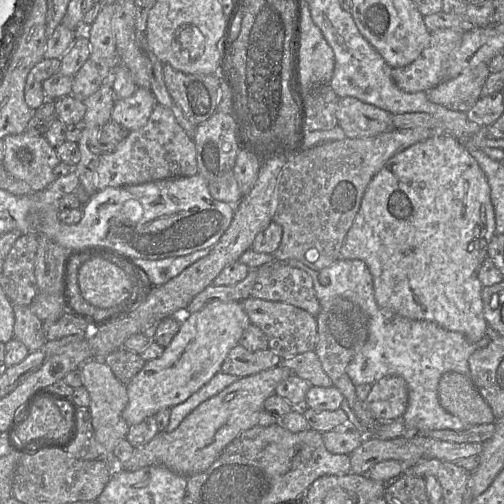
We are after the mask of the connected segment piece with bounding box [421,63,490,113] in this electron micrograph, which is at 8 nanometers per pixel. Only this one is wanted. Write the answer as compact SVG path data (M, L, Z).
M481 63L454 79L421 92L427 92L428 99L435 104L467 113L481 97L481 90L489 74L488 64Z

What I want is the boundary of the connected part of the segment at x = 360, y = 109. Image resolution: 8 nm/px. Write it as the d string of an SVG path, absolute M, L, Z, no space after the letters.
M354 97L339 99L336 112L338 126L348 138L369 138L395 129L392 114Z

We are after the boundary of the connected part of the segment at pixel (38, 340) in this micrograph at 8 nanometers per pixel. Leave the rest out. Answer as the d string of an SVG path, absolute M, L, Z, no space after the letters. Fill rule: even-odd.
M14 305L14 313L14 338L21 341L30 352L40 349L47 342L43 333L44 322L32 312L29 306Z

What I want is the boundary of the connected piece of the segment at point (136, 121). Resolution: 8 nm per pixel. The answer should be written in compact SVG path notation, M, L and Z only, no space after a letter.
M137 87L130 97L115 101L111 120L128 131L138 130L147 123L156 104L150 89Z

